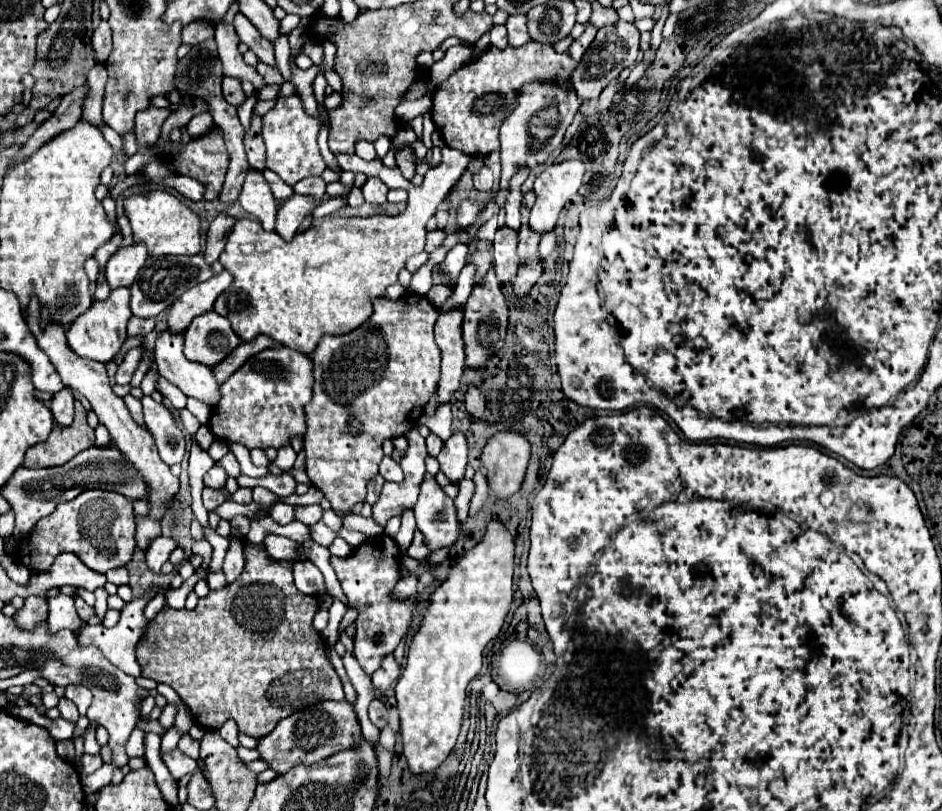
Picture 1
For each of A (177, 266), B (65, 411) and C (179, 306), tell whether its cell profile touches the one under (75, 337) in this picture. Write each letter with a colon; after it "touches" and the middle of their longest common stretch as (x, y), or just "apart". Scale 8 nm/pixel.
A: touches (129, 302)
B: apart
C: apart

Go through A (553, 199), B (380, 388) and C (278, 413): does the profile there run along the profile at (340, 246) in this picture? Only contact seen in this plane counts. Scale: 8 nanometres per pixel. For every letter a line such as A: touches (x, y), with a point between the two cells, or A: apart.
A: apart
B: touches (351, 329)
C: touches (293, 349)

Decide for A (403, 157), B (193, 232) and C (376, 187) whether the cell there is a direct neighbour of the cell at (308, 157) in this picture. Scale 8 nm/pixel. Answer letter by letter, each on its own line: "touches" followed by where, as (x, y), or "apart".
A: apart
B: apart
C: apart

